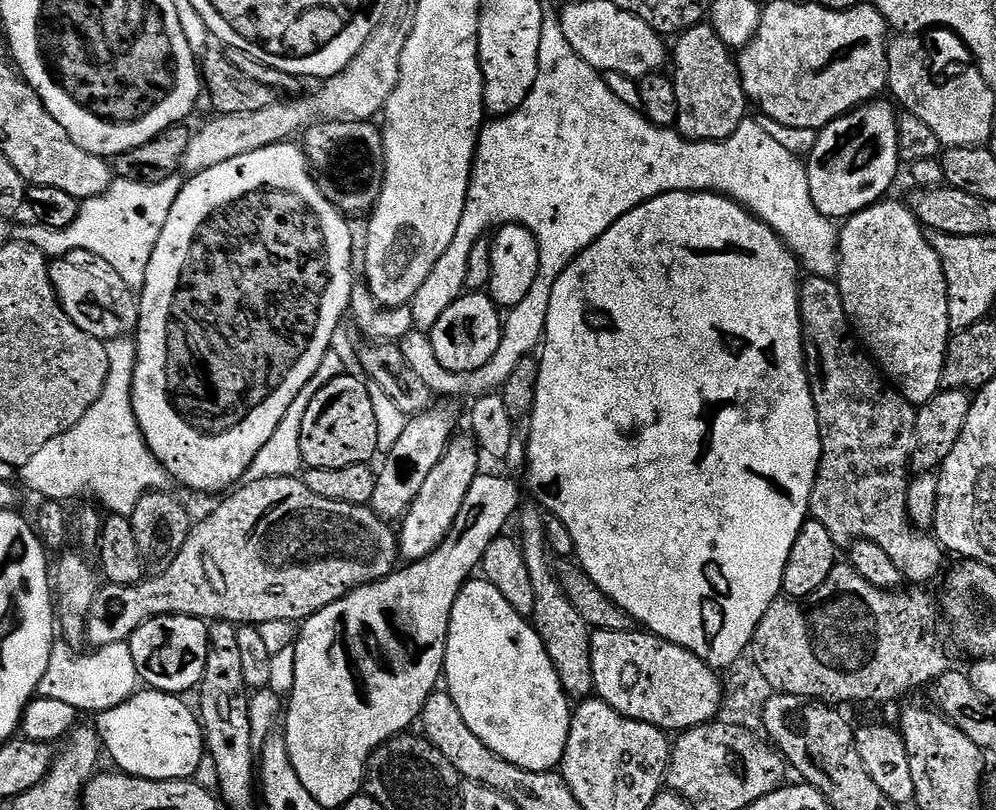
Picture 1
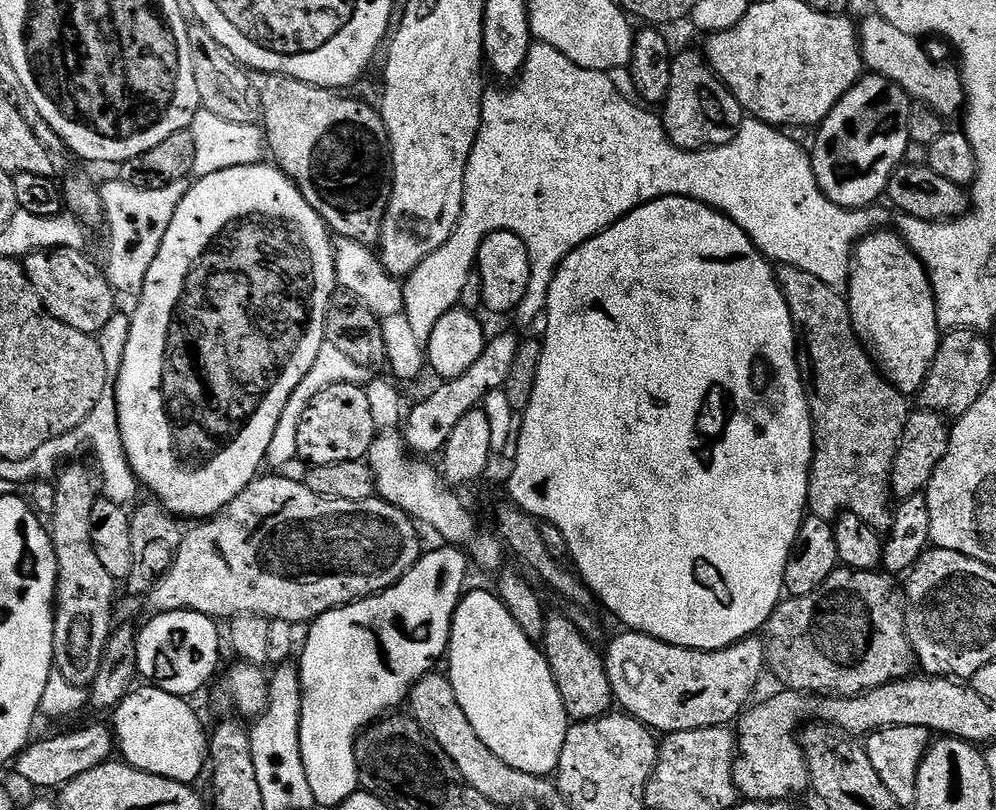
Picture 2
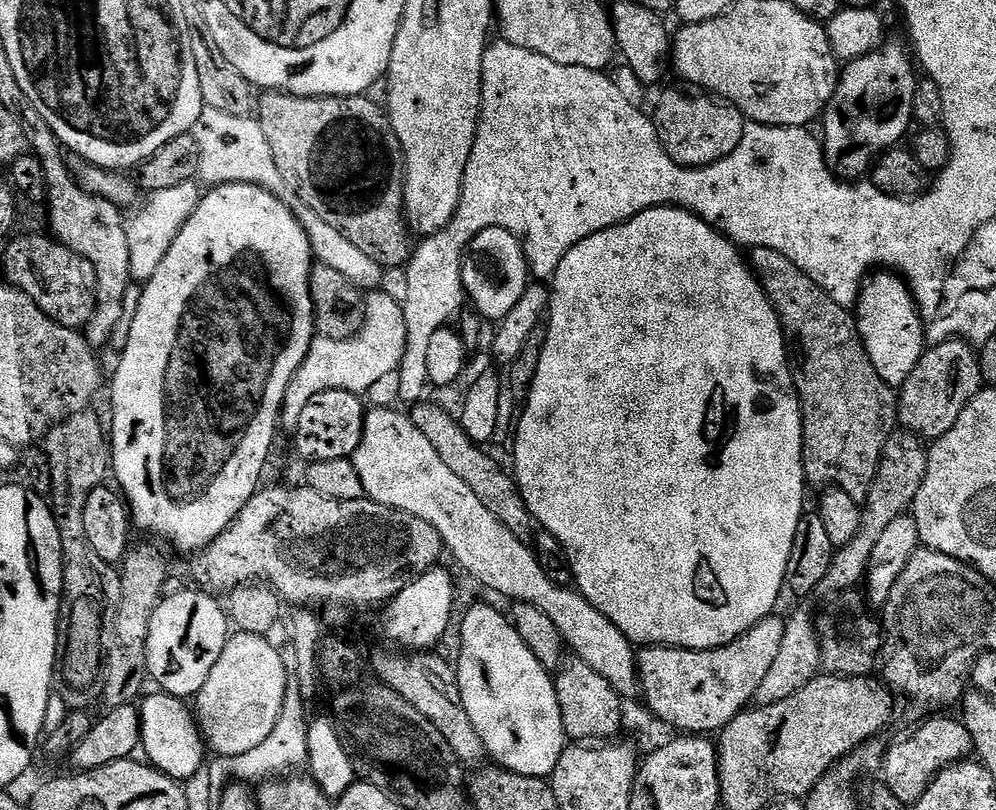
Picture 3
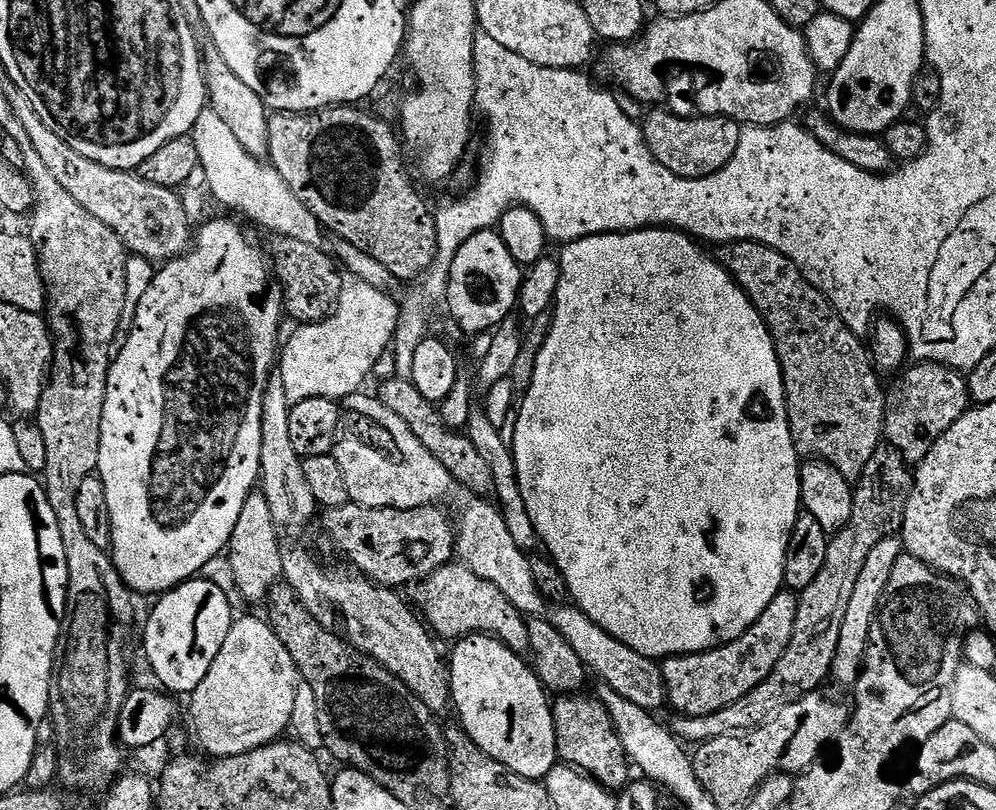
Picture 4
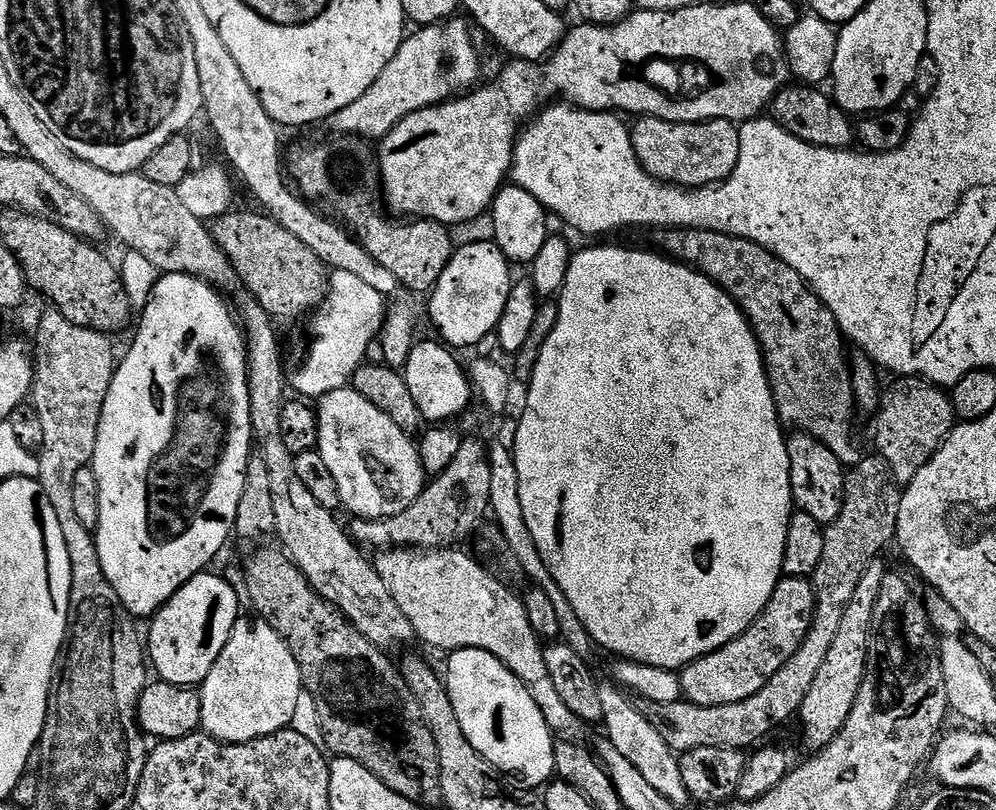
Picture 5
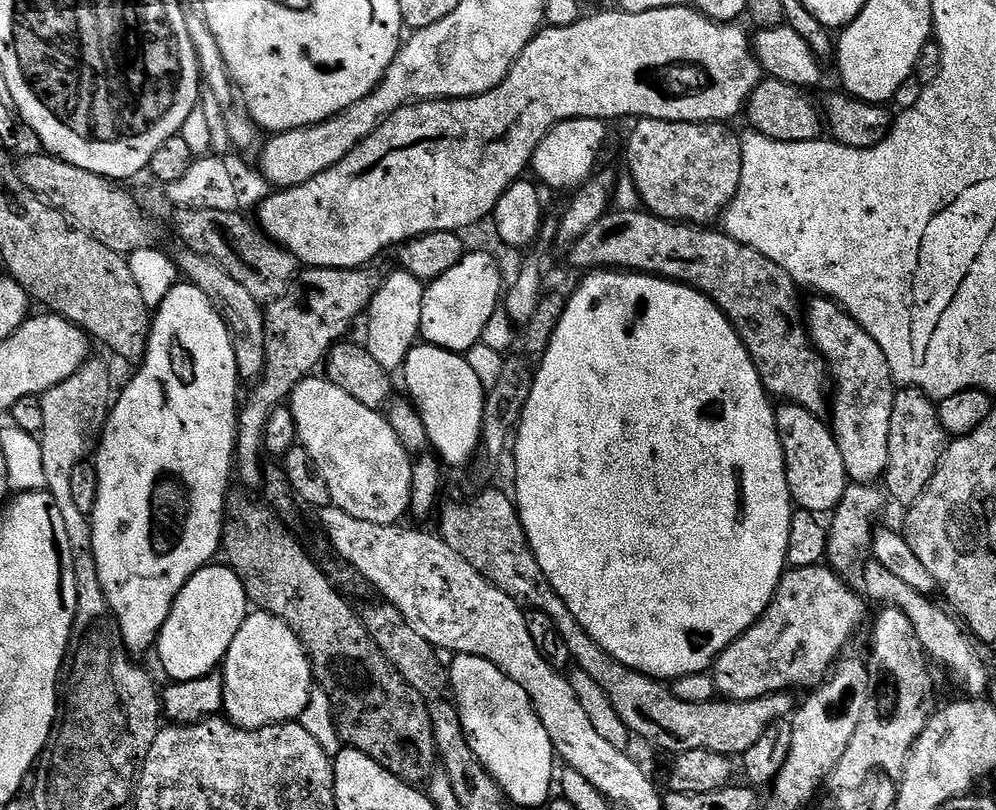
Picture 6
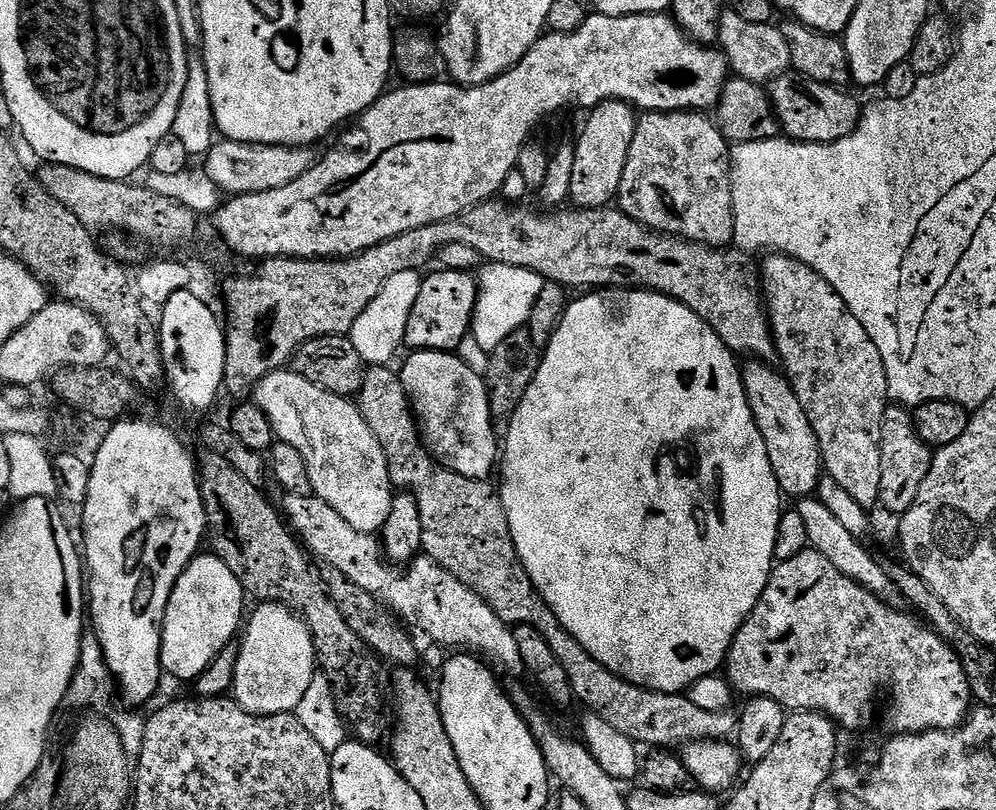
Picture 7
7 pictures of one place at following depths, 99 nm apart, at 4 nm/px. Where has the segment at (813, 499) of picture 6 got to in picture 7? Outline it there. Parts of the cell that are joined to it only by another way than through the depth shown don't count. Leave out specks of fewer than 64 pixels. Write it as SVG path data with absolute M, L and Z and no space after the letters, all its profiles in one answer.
M755 358L743 365L746 398L750 402L754 422L766 442L766 454L770 454L770 466L781 493L785 497L811 497L819 486L821 477L825 475L818 438L814 434L814 426L810 426L806 410L802 410L802 402L798 402L794 394L791 382L779 367L771 368L772 366L771 363Z

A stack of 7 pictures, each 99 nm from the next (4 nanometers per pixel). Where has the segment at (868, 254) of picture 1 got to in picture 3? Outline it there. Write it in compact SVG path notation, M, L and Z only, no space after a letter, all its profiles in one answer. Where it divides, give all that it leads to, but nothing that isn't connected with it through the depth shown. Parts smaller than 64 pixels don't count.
M876 270L865 280L854 309L856 329L878 370L878 378L891 388L899 389L914 374L914 366L926 351L924 320L912 296L912 289L897 273L891 270Z

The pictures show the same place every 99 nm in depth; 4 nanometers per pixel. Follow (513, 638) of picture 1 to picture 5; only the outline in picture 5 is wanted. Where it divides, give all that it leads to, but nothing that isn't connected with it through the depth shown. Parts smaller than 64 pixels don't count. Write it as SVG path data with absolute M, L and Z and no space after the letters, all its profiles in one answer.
M460 648L447 659L446 683L450 702L454 702L454 714L458 714L462 734L470 738L470 746L474 746L474 750L478 750L478 754L500 773L513 772L521 776L529 789L547 785L556 770L554 733L528 687L486 650Z

